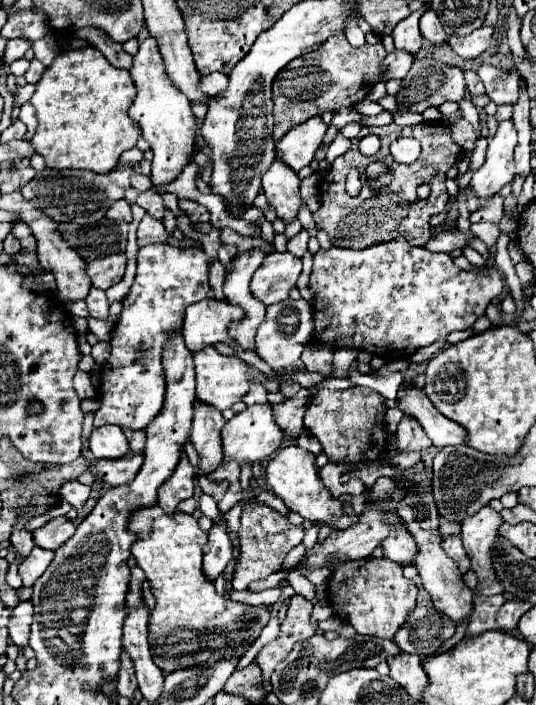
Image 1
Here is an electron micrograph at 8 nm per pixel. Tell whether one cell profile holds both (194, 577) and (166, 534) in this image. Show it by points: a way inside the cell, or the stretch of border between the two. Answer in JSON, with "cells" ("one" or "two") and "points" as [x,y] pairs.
{"cells":"one","points":[[188,568]]}

